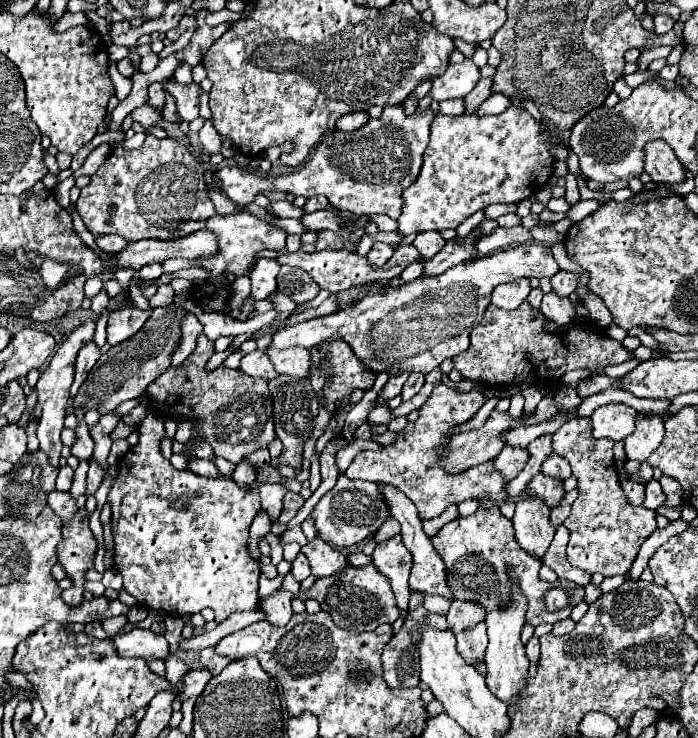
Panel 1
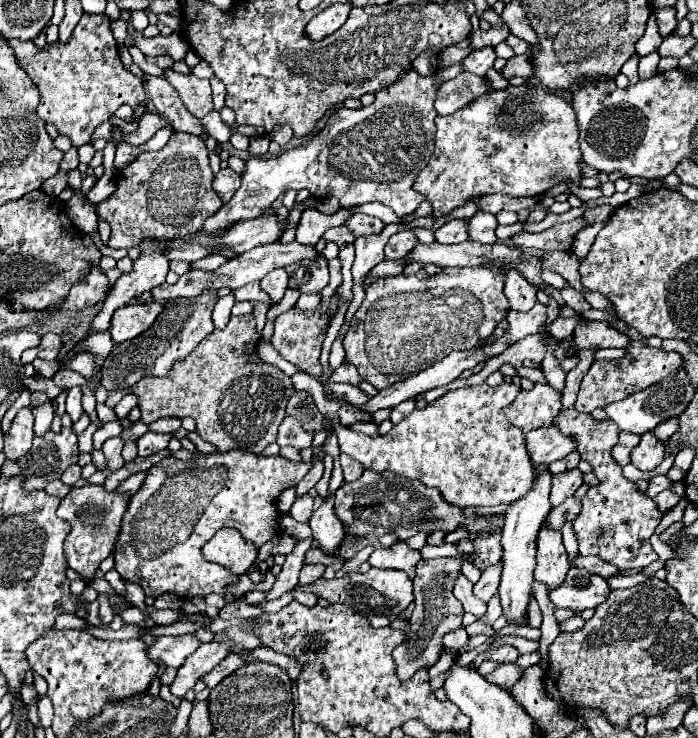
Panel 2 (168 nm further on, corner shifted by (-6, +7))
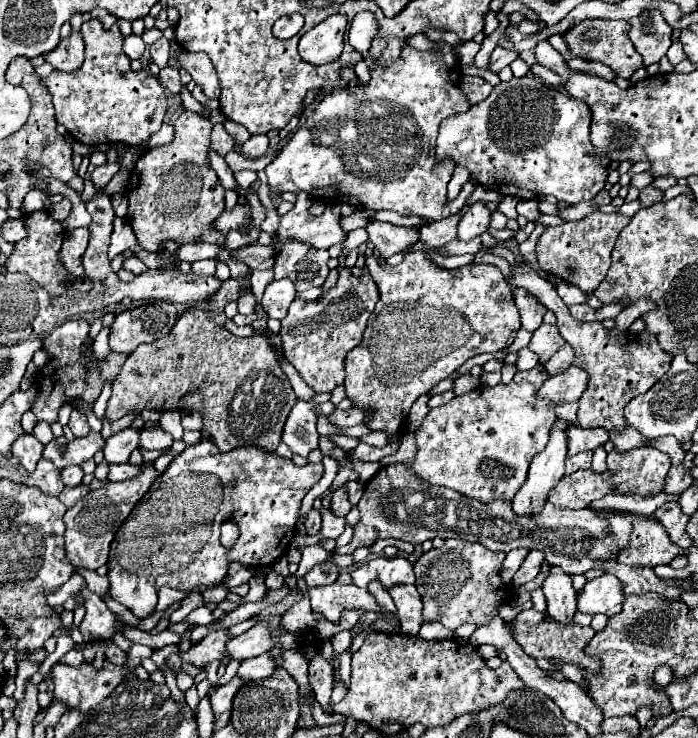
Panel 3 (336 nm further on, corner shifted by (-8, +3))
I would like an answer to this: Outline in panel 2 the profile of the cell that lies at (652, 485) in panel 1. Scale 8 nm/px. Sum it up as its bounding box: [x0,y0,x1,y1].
[654,490,680,514]

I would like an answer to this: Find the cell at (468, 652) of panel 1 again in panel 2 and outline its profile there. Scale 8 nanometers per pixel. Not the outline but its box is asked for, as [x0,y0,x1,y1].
[478,594,502,626]

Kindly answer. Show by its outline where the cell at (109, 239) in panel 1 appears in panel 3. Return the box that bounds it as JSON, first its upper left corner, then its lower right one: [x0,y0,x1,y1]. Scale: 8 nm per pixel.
[230,244,274,270]

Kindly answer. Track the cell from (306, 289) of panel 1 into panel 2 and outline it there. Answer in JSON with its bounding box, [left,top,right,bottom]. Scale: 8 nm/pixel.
[286,256,328,294]

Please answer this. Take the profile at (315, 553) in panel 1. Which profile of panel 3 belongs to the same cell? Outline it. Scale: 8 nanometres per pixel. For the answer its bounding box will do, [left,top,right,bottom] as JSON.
[330,488,352,518]

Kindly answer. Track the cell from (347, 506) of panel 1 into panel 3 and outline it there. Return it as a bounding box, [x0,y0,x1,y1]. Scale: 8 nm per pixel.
[336,464,632,574]

